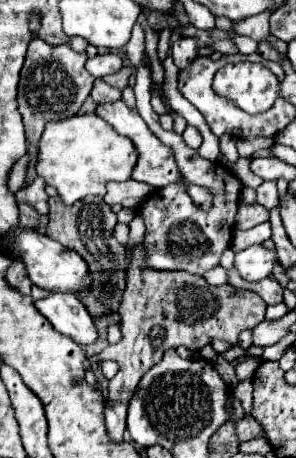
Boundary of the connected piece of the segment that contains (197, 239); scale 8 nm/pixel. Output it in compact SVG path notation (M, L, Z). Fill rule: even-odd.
M140 22L134 24L131 38L122 50L126 52L128 60L136 66L136 84L134 84L136 110L144 118L148 128L158 136L158 140L166 144L168 148L172 148L178 170L180 170L180 178L182 178L174 184L168 184L166 188L154 190L136 210L138 214L144 216L144 222L146 222L146 240L144 240L146 252L148 252L146 266L162 268L162 270L184 270L190 274L204 276L208 270L220 264L222 252L230 248L234 224L236 224L236 210L238 210L236 198L240 200L242 182L238 180L238 176L232 170L224 168L220 162L210 162L198 156L196 150L186 146L182 134L174 130L164 130L160 126L158 114L150 106L152 78L150 78L150 70L144 66L144 28ZM194 182L204 182L214 194L214 204L208 212L198 210L186 192L186 188L192 186Z

